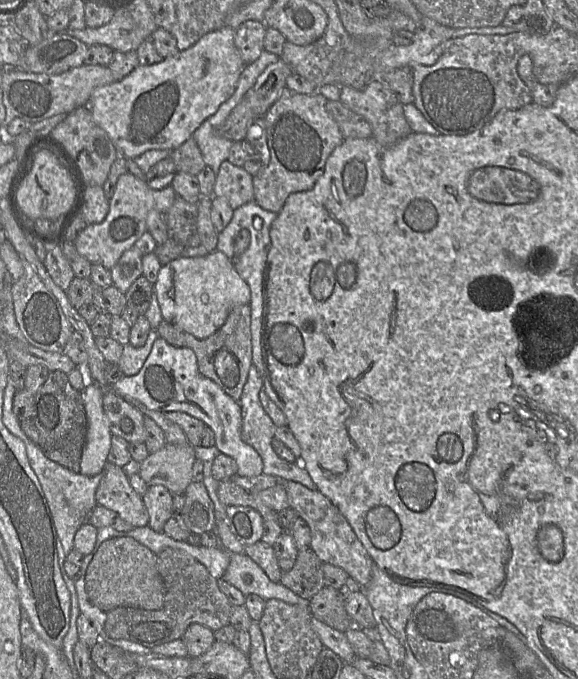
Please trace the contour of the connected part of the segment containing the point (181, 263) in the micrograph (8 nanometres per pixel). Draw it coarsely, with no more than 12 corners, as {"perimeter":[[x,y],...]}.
{"perimeter":[[218,250],[161,266],[163,319],[198,339],[250,288]]}

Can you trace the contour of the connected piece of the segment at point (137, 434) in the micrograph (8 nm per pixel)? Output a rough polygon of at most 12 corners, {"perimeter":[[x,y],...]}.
{"perimeter":[[114,391],[103,395],[112,435],[145,443],[144,415]]}

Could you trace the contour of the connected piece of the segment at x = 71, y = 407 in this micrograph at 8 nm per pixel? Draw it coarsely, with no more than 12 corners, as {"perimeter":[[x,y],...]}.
{"perimeter":[[68,374],[34,395],[43,454],[80,473],[87,418]]}

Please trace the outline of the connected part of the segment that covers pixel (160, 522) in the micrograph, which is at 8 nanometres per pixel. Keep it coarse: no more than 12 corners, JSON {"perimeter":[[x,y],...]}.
{"perimeter":[[151,485],[142,496],[148,526],[163,532],[174,513],[173,495]]}

